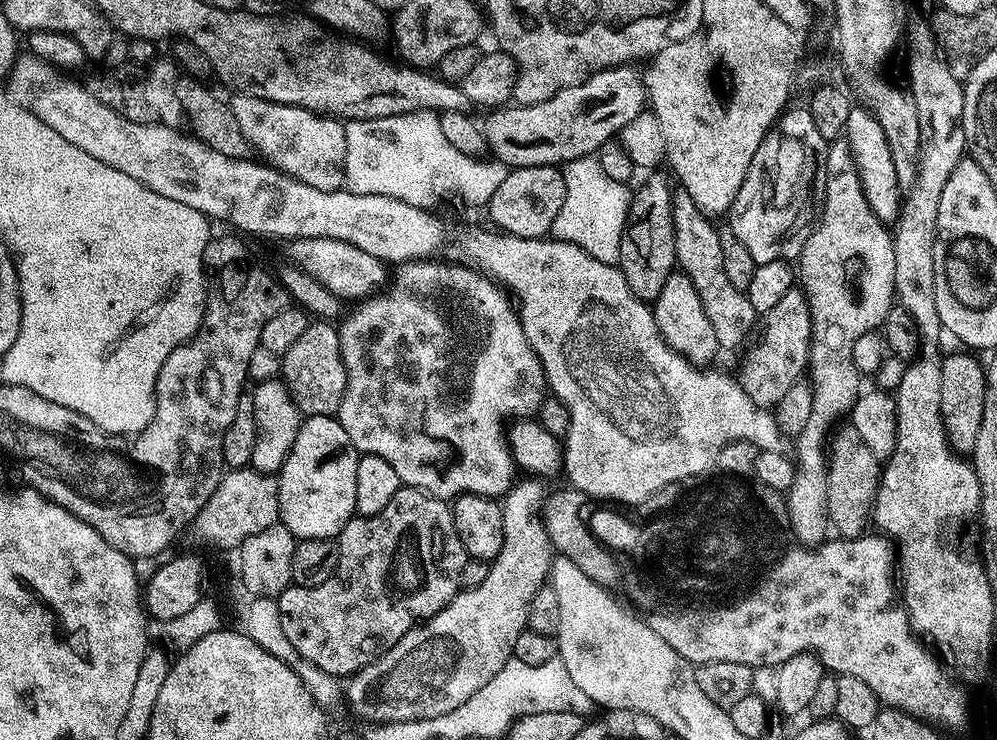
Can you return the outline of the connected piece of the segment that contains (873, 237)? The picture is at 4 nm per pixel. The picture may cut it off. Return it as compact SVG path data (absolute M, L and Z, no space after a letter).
M847 139L831 141L826 154L826 186L822 193L822 211L798 257L798 263L800 263L800 268L798 264L798 284L808 300L808 309L812 319L812 341L808 346L806 376L812 386L813 406L810 410L810 419L806 422L806 430L802 430L802 434L794 440L796 473L794 482L786 493L786 503L792 532L804 546L819 546L825 543L829 535L827 532L830 532L828 499L826 498L828 489L826 441L833 431L832 423L839 416L847 417L851 413L852 407L856 404L856 397L862 391L862 385L860 385L862 377L854 366L852 357L854 342L858 342L862 334L877 331L883 325L884 319L888 317L888 311L894 307L896 295L894 246L892 245L892 232L884 228L887 228L885 221L879 220L874 210L870 210L870 202L866 202L858 166L854 162Z

